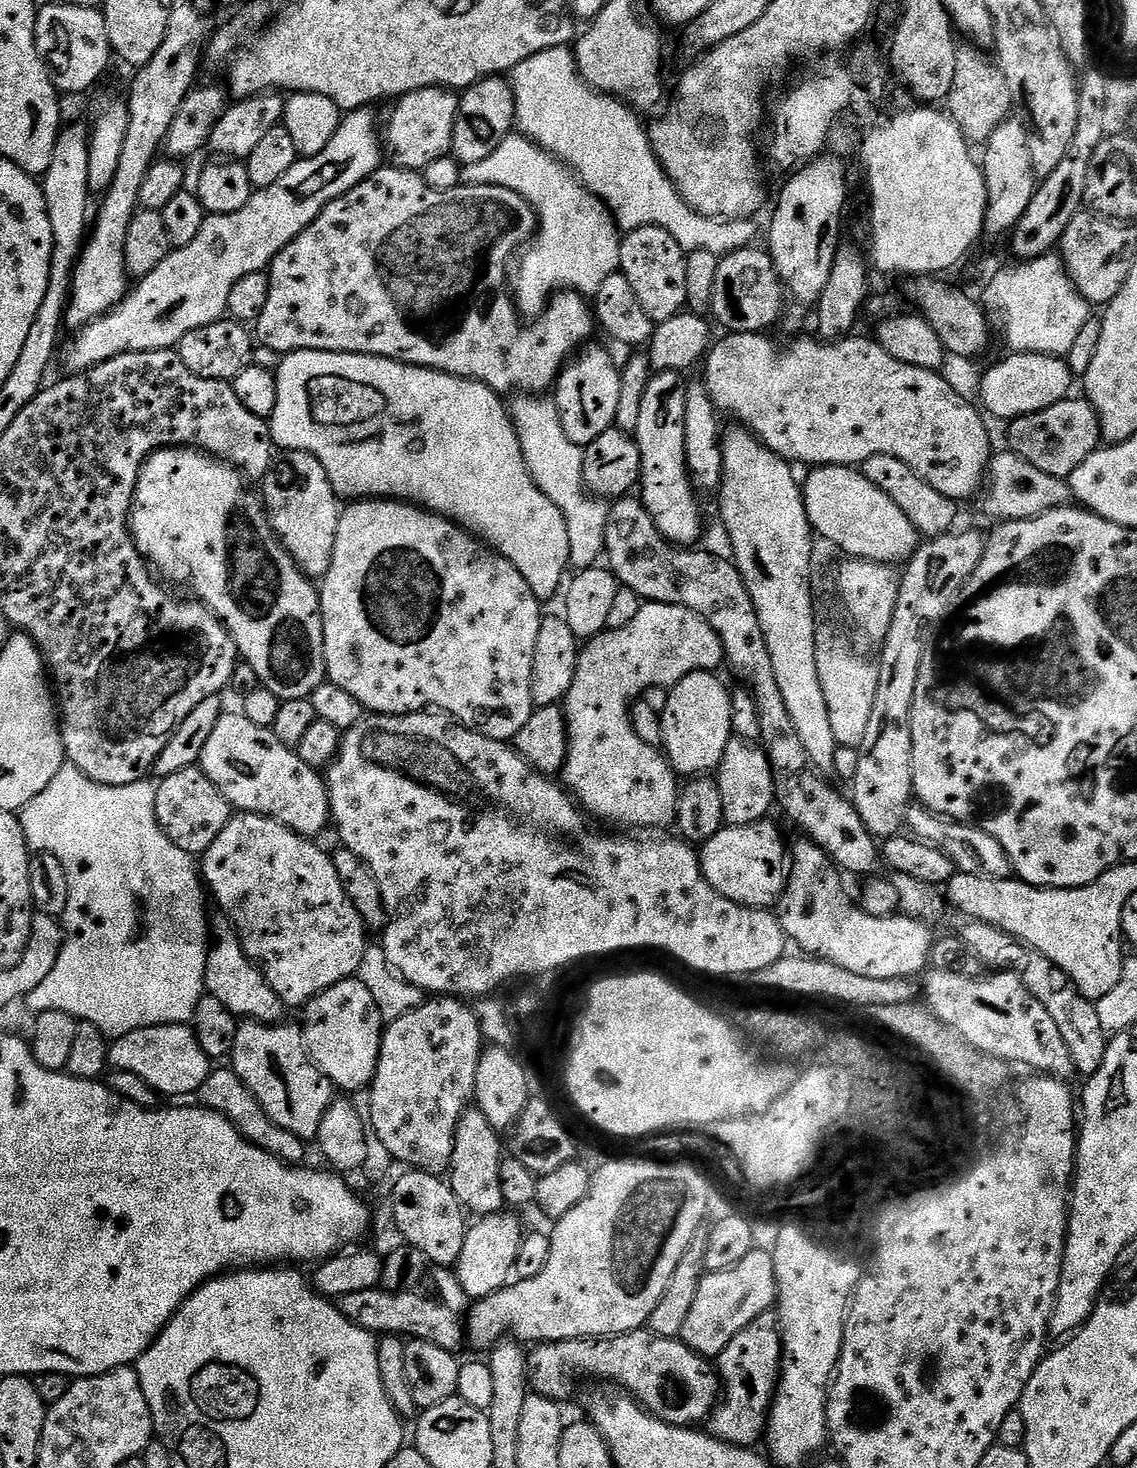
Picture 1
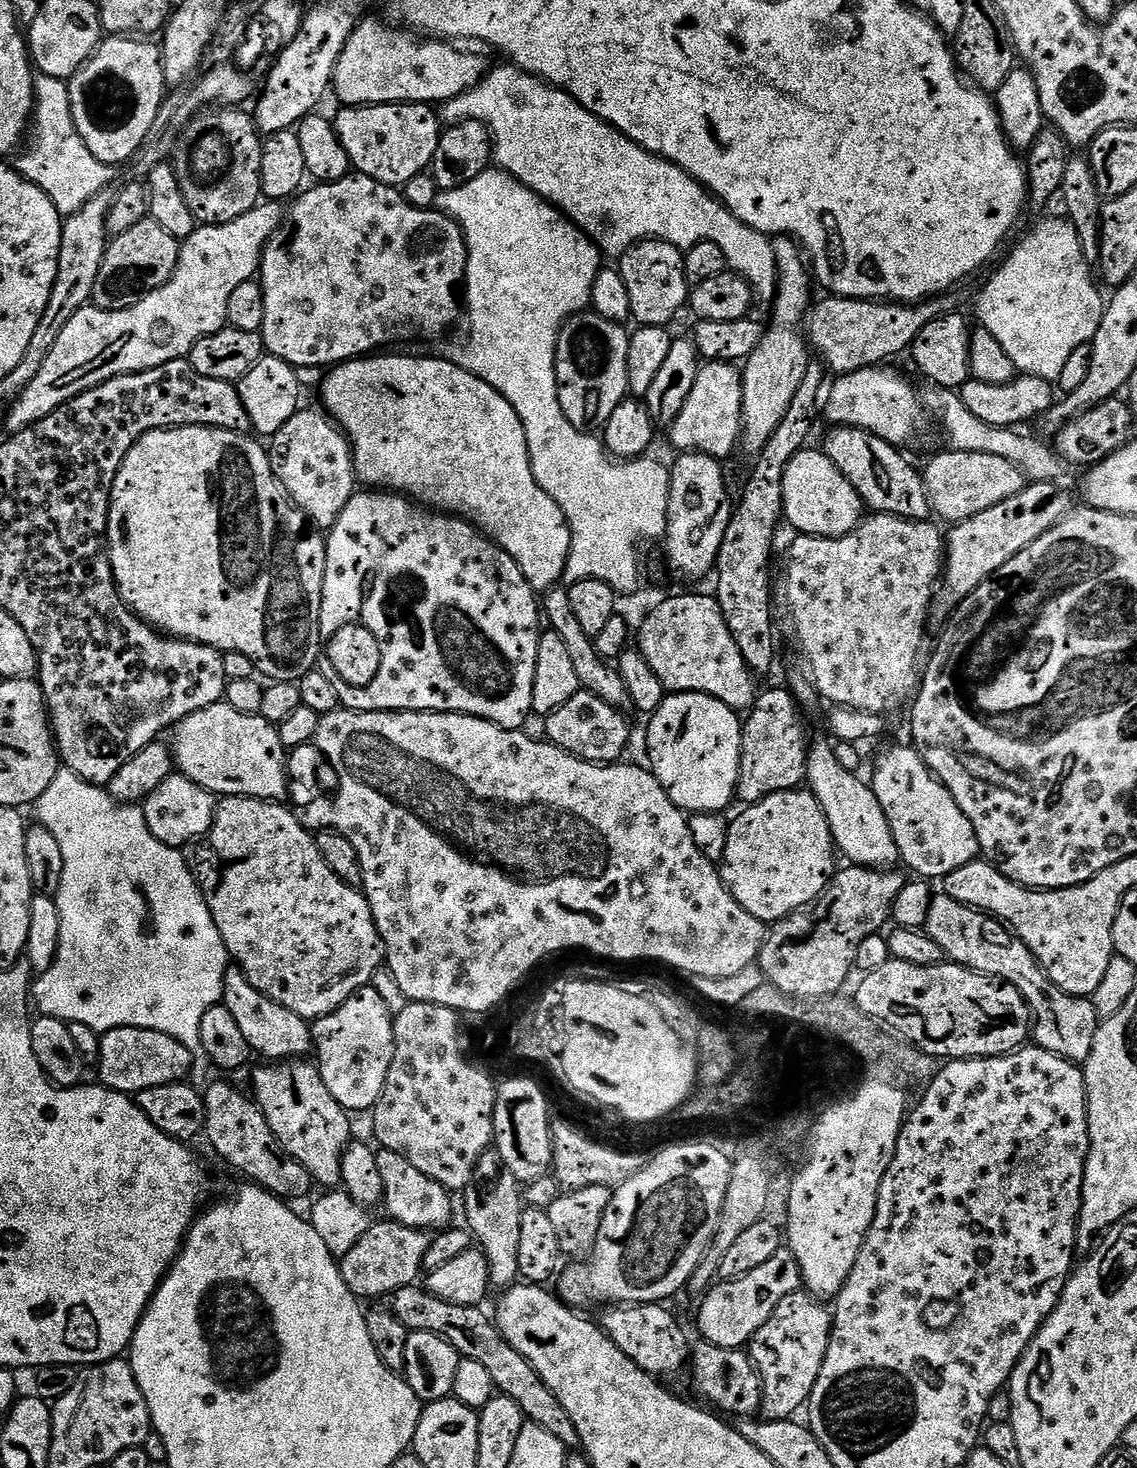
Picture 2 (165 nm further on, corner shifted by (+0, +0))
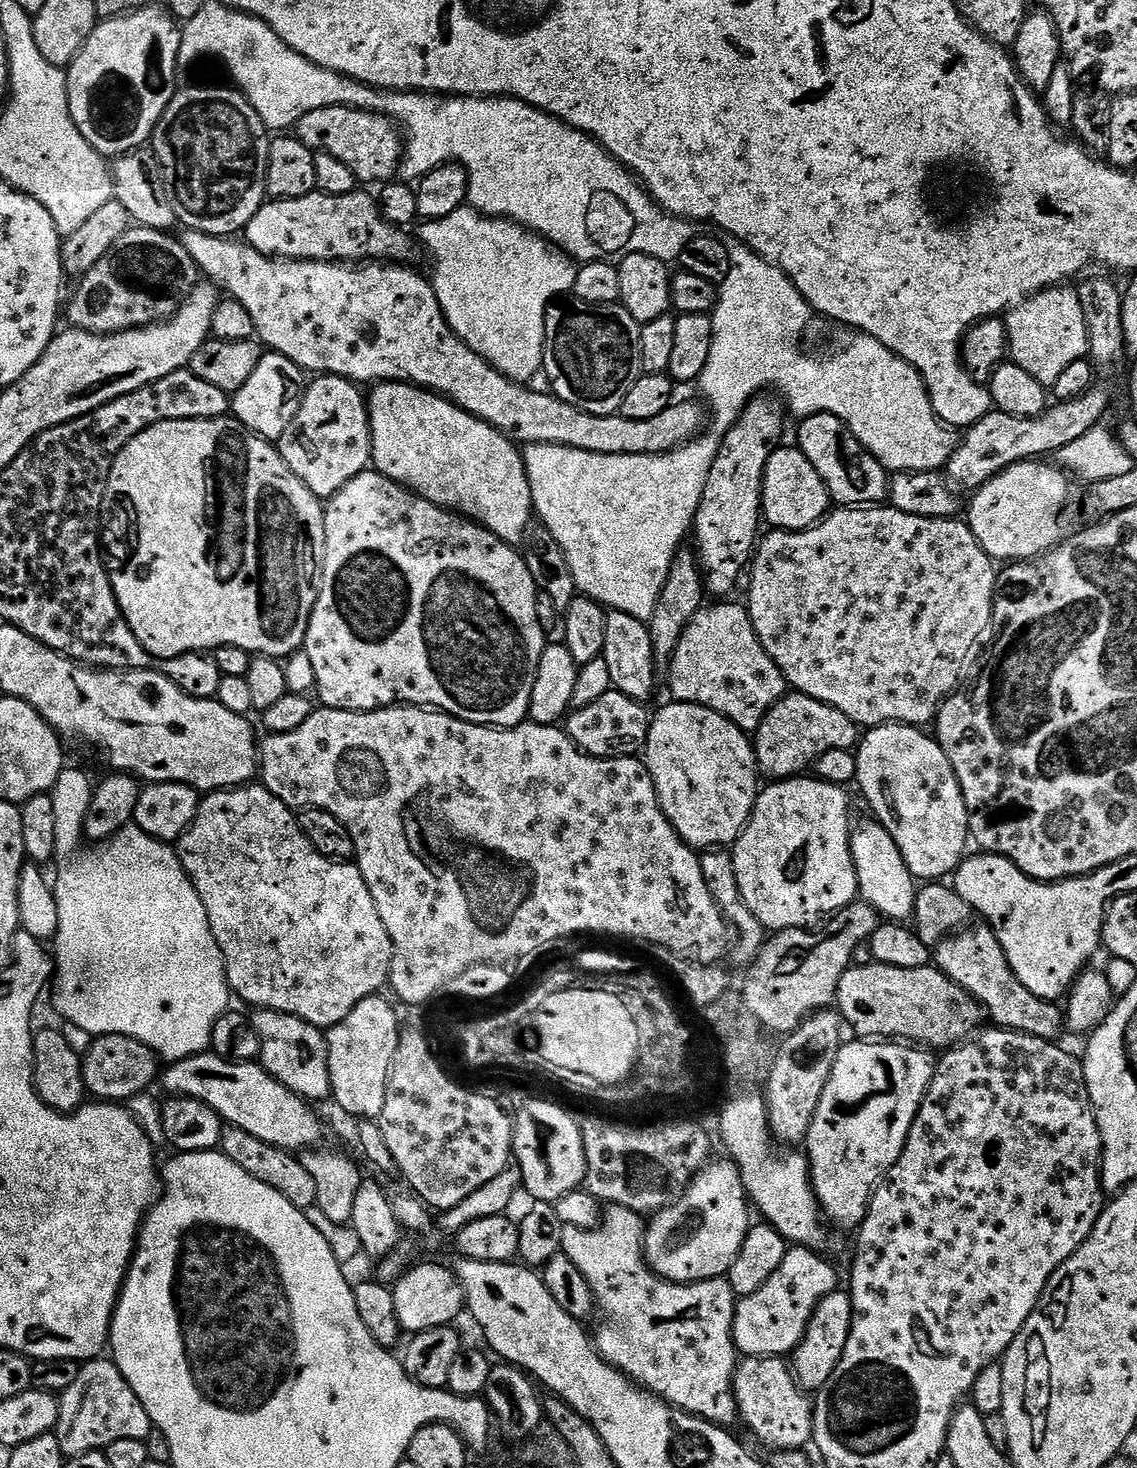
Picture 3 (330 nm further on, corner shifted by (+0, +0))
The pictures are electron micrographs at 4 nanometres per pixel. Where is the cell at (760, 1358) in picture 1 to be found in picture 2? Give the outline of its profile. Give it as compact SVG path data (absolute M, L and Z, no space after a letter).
M807 1290L794 1294L786 1294L778 1306L774 1306L774 1314L766 1318L764 1325L753 1334L746 1345L752 1365L760 1379L760 1411L759 1415L765 1420L790 1420L808 1403L810 1394L814 1390L814 1382L818 1382L818 1374L822 1370L822 1362L826 1358L826 1350L832 1333L833 1309L827 1303L821 1302Z

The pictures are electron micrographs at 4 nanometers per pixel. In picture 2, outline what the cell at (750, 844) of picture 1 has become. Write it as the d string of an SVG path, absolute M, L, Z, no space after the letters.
M807 790L775 792L762 798L756 804L749 804L744 813L728 825L726 854L719 865L720 876L730 894L754 918L772 926L781 920L789 919L799 908L815 905L824 895L829 880L837 871L838 848L832 843L832 827L826 822L818 798Z

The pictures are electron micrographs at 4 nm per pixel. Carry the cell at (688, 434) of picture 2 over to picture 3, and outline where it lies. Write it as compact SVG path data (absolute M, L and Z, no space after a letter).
M185 231L182 236L184 249L190 254L190 258L195 262L197 269L204 272L211 283L219 286L231 299L237 300L250 314L250 318L256 327L256 336L265 349L280 352L290 362L294 362L308 374L323 374L325 376L345 376L346 379L355 382L357 385L375 386L381 382L393 380L399 384L415 384L418 388L426 388L429 392L436 393L437 396L444 396L451 400L453 404L458 405L462 410L466 410L471 416L476 416L479 420L485 420L490 426L494 426L509 440L520 446L530 444L561 444L567 448L575 448L577 452L593 452L594 454L618 454L619 456L657 456L663 452L671 452L680 445L687 444L693 437L701 435L702 429L706 424L706 412L699 403L696 404L679 404L673 402L669 404L662 414L654 414L654 418L626 418L619 414L611 416L599 416L578 410L566 402L562 402L558 397L544 392L531 392L531 387L525 386L520 382L513 382L504 377L504 374L496 368L495 364L488 364L470 346L456 336L455 332L450 330L446 317L442 314L442 306L434 294L431 283L424 280L416 272L411 272L408 266L400 262L360 262L353 266L348 262L329 262L327 260L281 260L271 256L264 256L258 250L254 250L246 242L239 244L239 239L225 238L222 236L207 236L204 232Z

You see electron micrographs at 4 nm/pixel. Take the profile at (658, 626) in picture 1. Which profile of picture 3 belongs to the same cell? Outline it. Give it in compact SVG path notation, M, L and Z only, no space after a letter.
M712 602L694 614L666 665L668 688L673 701L706 706L752 734L790 685L774 658L766 654L747 607L728 603L732 602Z

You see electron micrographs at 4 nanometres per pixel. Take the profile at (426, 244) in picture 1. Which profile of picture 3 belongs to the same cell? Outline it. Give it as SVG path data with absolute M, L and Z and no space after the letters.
M319 190L306 194L302 198L289 200L269 199L250 218L246 229L246 243L264 256L281 260L327 260L329 262L408 262L418 252L418 244L412 240L403 228L396 228L386 218L382 218L379 203L367 196L364 190L350 194L331 196Z

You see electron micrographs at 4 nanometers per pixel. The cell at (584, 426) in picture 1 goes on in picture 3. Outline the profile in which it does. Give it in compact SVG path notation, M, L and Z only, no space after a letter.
M575 298L568 299L548 305L542 369L543 375L548 375L549 386L547 387L551 395L583 412L599 416L619 413L626 394L630 394L630 386L634 386L634 382L638 382L638 378L642 375L640 366L640 329L642 326L634 322L634 318L630 318L630 310L626 310L619 302L593 306Z

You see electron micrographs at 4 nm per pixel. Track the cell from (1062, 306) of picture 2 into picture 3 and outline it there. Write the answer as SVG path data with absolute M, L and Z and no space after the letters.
M1068 287L1044 289L1009 309L1004 318L1011 361L1047 388L1070 363L1083 359L1088 353L1085 315L1075 289Z

